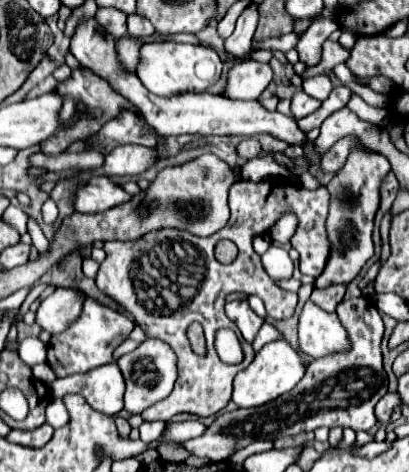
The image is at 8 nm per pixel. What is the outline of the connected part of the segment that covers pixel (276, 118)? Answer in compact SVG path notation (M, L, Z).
M95 20L81 22L77 32L71 38L71 54L93 74L101 76L109 82L109 86L121 94L125 100L129 100L141 116L161 134L161 136L179 136L179 134L237 134L237 136L257 136L257 134L271 134L287 144L305 146L307 134L303 134L293 120L293 116L285 116L281 112L267 112L259 106L257 100L243 102L243 100L225 100L223 96L211 96L207 92L185 92L171 98L161 98L151 94L141 80L137 80L135 74L131 74L119 60L119 54L115 50L115 38L105 34L103 28L97 28Z

